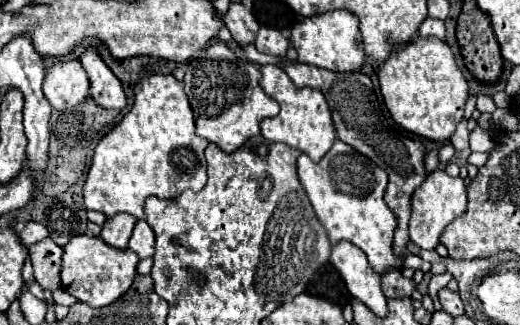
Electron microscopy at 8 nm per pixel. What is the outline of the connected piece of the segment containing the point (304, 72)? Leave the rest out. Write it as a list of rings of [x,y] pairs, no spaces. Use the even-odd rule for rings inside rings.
[[[283,57],[281,61],[281,69],[289,75],[289,79],[297,85],[297,87],[315,87],[321,89],[323,95],[329,101],[329,107],[333,111],[333,121],[337,127],[337,135],[341,141],[345,141],[347,145],[355,147],[359,153],[363,153],[365,157],[369,157],[371,161],[375,161],[379,167],[383,167],[389,173],[389,185],[385,191],[385,203],[389,209],[393,209],[393,213],[397,215],[399,227],[395,231],[395,251],[399,255],[405,257],[405,267],[411,269],[421,269],[423,273],[427,273],[431,269],[431,263],[425,263],[421,257],[413,255],[407,251],[407,223],[409,223],[409,213],[411,213],[411,193],[425,181],[427,173],[423,167],[423,157],[425,157],[425,149],[419,141],[413,141],[409,137],[399,135],[399,139],[393,137],[393,133],[389,135],[381,135],[379,123],[381,115],[377,111],[377,95],[373,91],[373,83],[367,75],[363,73],[333,73],[333,71],[325,71],[325,69],[317,69],[313,65],[303,65],[297,61],[289,61],[287,57]],[[299,65],[299,67],[295,67]],[[337,81],[337,101],[331,99],[331,89]]]

